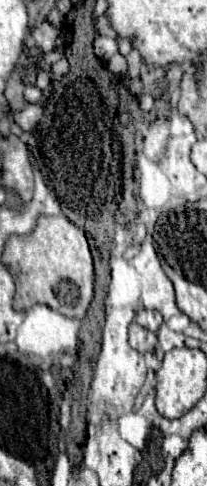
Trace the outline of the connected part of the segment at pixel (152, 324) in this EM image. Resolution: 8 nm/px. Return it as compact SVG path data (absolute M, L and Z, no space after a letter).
M147 311L147 313L149 315L137 315L137 323L143 325L143 327L147 327L149 331L157 331L159 325L163 323L161 313L157 313L157 311Z

